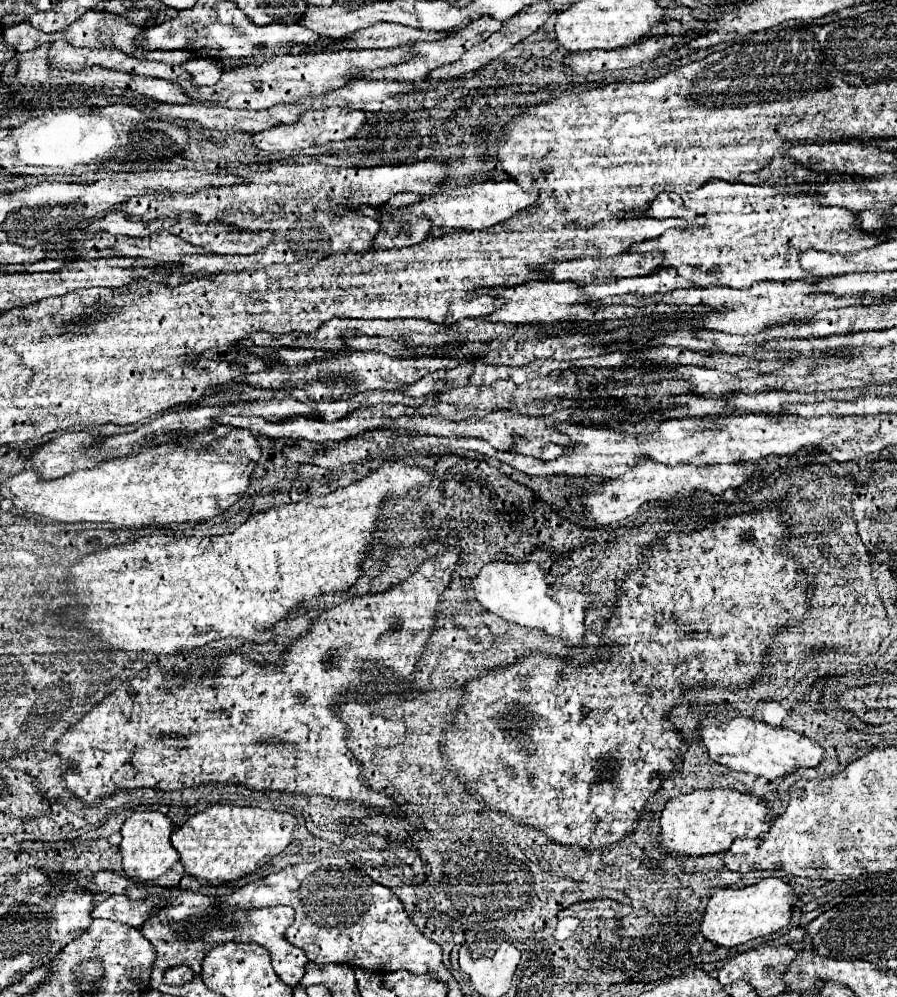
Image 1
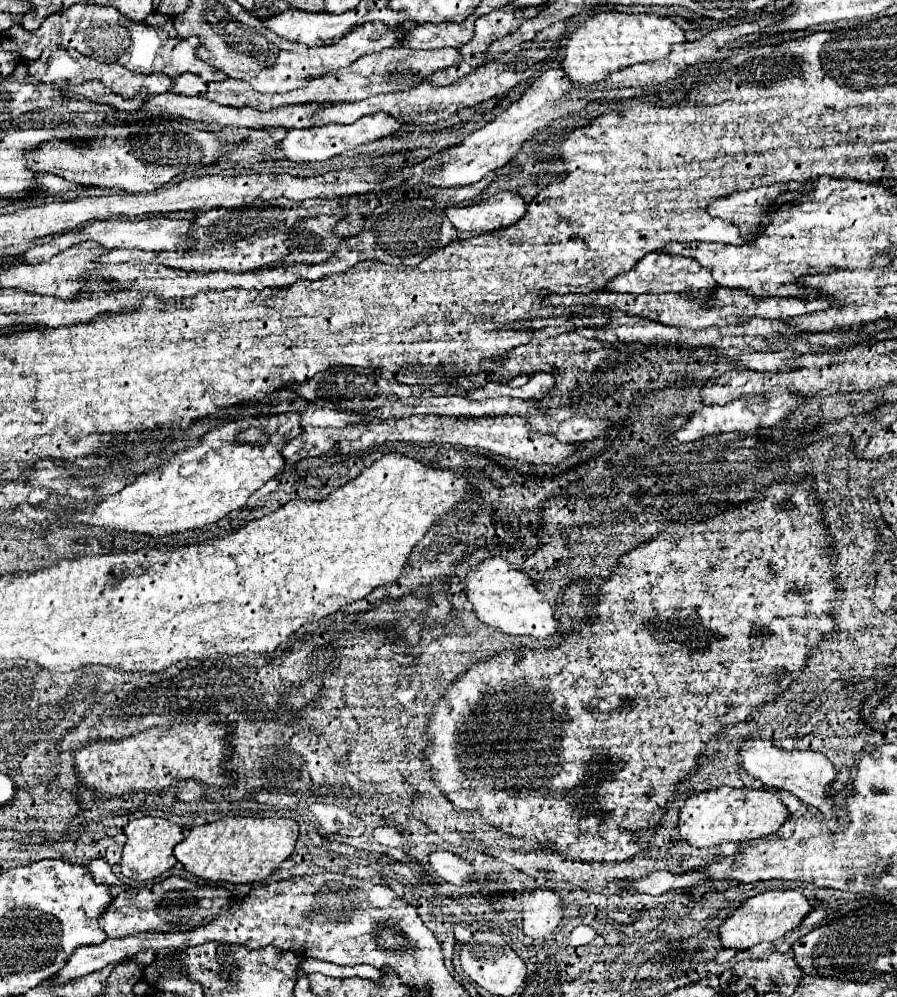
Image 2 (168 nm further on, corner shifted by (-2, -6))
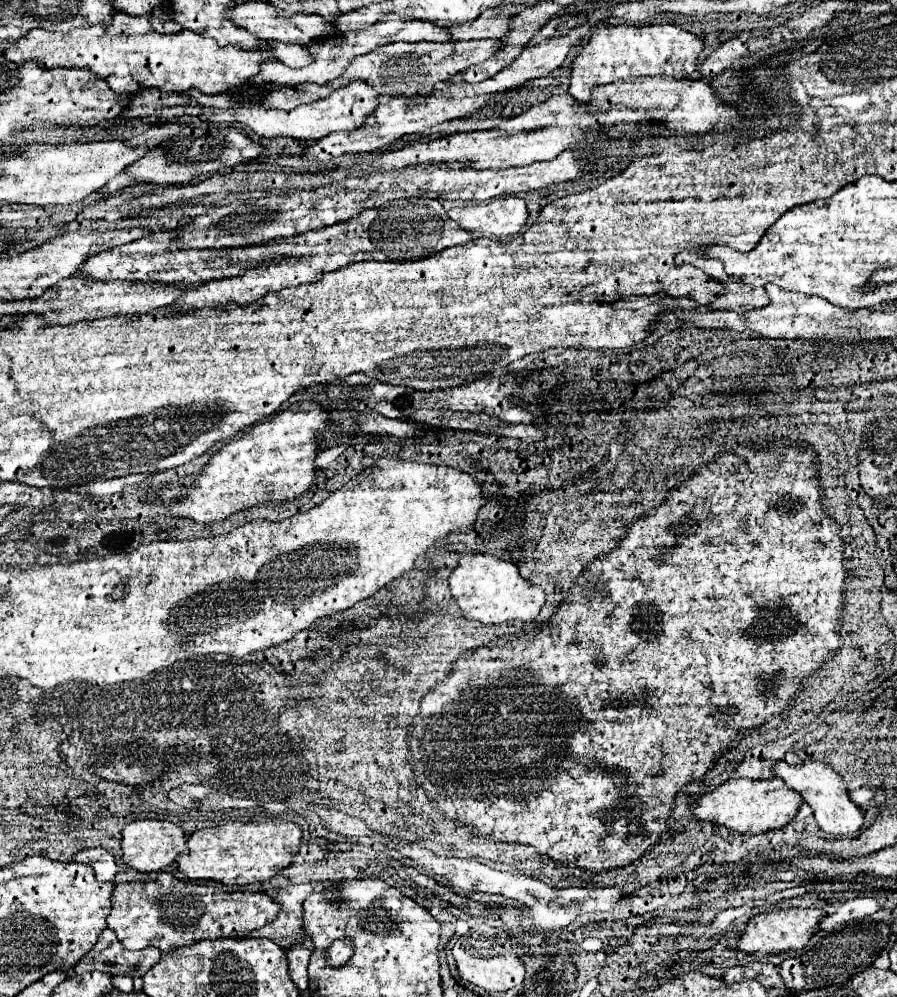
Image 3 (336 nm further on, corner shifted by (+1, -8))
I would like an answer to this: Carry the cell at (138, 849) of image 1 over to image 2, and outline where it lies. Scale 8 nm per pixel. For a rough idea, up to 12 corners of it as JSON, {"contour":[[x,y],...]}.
{"contour":[[133,819],[123,831],[123,877],[149,881],[177,863],[179,825]]}

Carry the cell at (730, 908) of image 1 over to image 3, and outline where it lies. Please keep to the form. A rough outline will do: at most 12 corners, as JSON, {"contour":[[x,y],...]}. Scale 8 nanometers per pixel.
{"contour":[[766,909],[738,939],[744,953],[802,949],[826,913]]}

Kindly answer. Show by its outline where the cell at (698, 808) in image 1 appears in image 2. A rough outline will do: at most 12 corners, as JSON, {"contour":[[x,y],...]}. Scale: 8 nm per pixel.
{"contour":[[777,789],[691,795],[679,833],[693,847],[765,839],[787,821]]}

